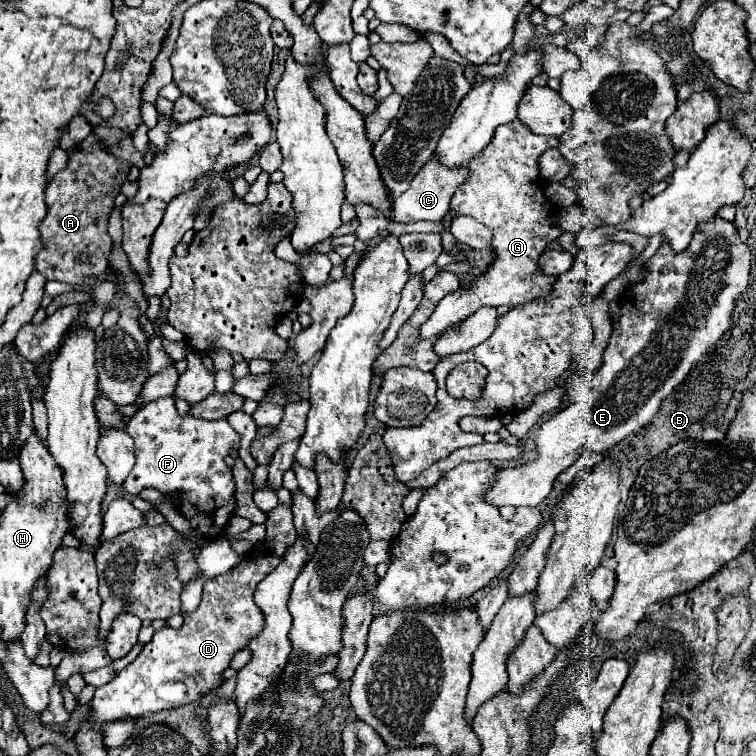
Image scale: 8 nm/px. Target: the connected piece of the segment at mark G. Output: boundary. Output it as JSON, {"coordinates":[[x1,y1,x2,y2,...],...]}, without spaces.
{"coordinates":[[515,119,507,125,499,125,491,143,479,157,475,157,475,161,469,163,469,177,455,191,451,209,461,215,471,215,491,229,491,247,495,257,485,273,477,275,469,285,463,285,459,291,449,293,439,301,431,317,419,329,421,339,441,335,481,307,517,307,551,291,555,277,539,271,539,249,547,249,563,233,563,229,557,225,559,207,543,193,545,183,541,183,539,177,539,157,557,145,557,137,531,133,527,125,521,125,521,121]]}

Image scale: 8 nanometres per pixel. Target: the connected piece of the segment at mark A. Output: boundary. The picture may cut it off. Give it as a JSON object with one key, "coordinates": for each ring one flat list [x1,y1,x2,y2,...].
{"coordinates":[[89,133,75,149,67,151,67,155,67,167,61,169,45,189,49,207,47,217,39,223,43,249,35,255,35,269,49,281,93,285,99,279,103,281,109,269,107,257,111,253,111,237,107,233,107,219,133,165,115,161,115,157,103,149,95,133]]}

